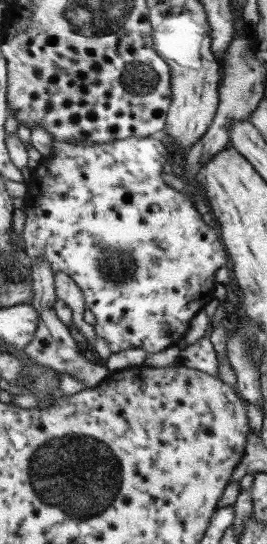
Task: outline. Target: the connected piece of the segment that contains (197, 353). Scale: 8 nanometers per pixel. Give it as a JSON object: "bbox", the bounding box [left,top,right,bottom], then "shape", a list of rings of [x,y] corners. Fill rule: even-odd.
{"bbox":[178,337,219,377],"shape":[[[204,337],[182,350],[178,364],[219,377],[215,349],[211,341]]]}

